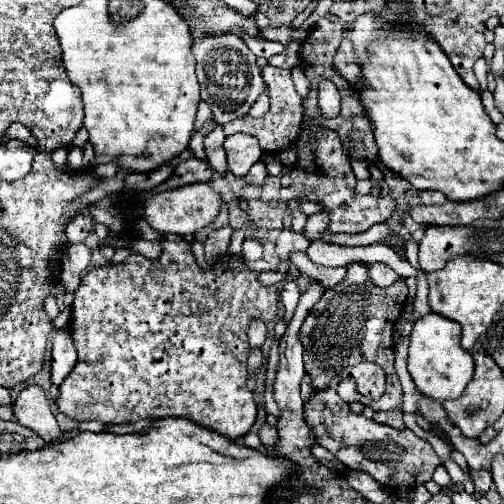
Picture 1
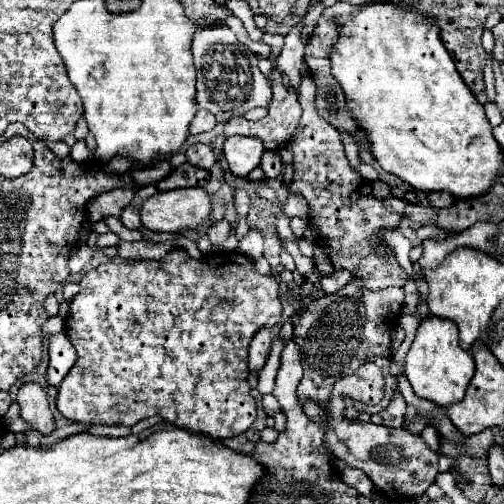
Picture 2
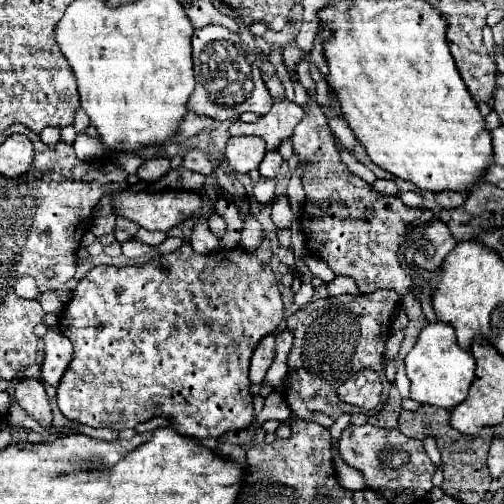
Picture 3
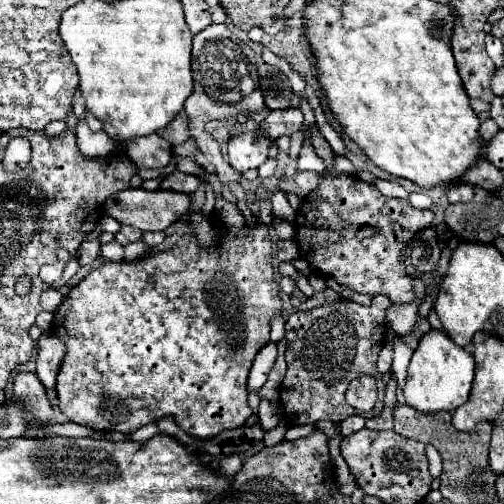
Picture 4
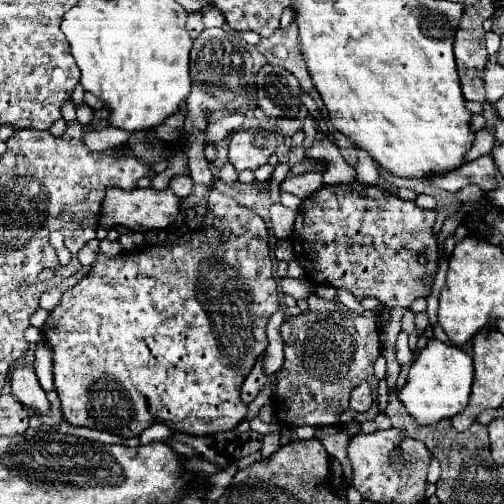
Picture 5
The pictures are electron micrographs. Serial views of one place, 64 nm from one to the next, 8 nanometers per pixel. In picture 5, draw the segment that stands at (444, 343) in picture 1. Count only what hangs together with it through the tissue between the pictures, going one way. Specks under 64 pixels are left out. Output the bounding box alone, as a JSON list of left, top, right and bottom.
[400,338,474,426]

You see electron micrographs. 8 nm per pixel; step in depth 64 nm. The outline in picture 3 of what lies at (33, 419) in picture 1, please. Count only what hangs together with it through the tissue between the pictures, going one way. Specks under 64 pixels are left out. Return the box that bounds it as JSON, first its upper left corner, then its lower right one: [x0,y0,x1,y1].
[18,378,52,426]

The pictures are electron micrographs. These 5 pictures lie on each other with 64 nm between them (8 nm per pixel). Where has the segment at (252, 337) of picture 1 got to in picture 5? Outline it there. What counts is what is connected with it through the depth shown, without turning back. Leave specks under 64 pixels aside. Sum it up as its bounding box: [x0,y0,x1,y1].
[240,356,266,404]

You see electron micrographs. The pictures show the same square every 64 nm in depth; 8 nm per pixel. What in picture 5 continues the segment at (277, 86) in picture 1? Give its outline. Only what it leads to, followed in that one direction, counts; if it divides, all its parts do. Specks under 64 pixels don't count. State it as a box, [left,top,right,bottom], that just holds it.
[276,120,302,136]

